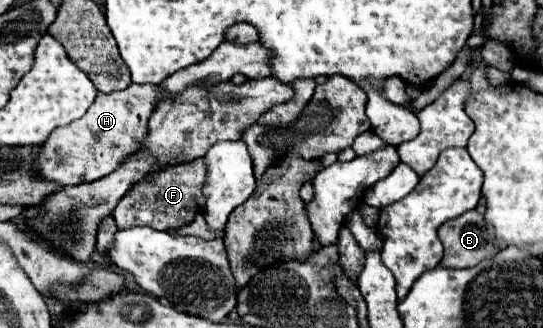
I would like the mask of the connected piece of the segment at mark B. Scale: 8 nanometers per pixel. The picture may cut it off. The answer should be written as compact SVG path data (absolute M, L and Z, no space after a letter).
M476 210L444 222L438 230L438 238L444 244L442 268L468 268L476 266L484 258L496 254L492 226L484 222L484 216Z

